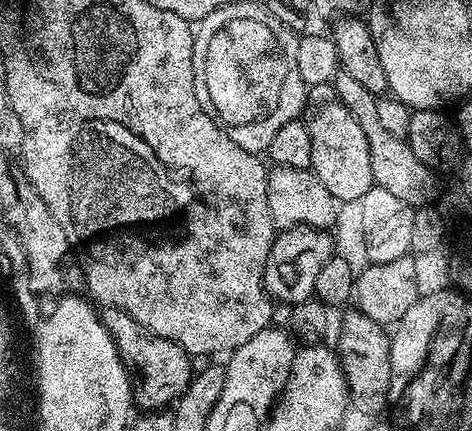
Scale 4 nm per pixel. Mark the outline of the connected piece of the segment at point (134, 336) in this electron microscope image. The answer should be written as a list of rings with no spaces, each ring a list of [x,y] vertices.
[[[110,306],[102,309],[103,325],[111,331],[115,345],[128,369],[133,373],[133,400],[143,410],[163,410],[174,405],[179,395],[187,388],[193,375],[192,357],[185,349],[171,340],[160,336],[152,336],[150,332],[140,328],[139,323],[120,308]]]

